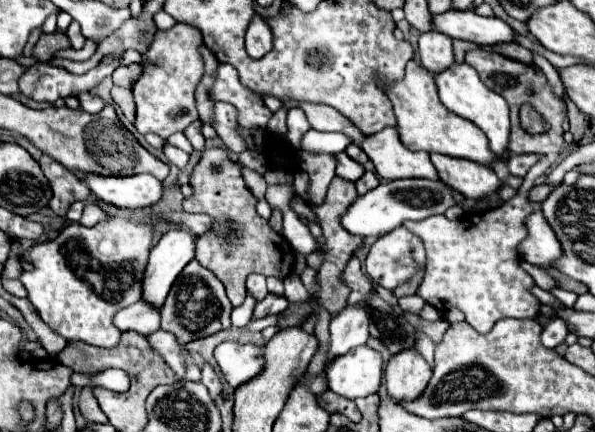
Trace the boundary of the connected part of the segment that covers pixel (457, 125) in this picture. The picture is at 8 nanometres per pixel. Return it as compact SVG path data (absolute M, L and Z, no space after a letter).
M408 61L406 77L394 85L388 85L386 93L394 105L394 113L398 119L396 127L400 131L400 139L404 141L404 145L408 149L442 153L448 157L468 159L468 161L474 161L480 165L492 165L496 161L508 161L508 155L506 157L492 155L492 151L488 149L488 139L484 137L484 133L476 125L472 125L468 119L454 115L452 111L448 111L440 103L432 73L428 73L424 67L416 65L414 61Z

